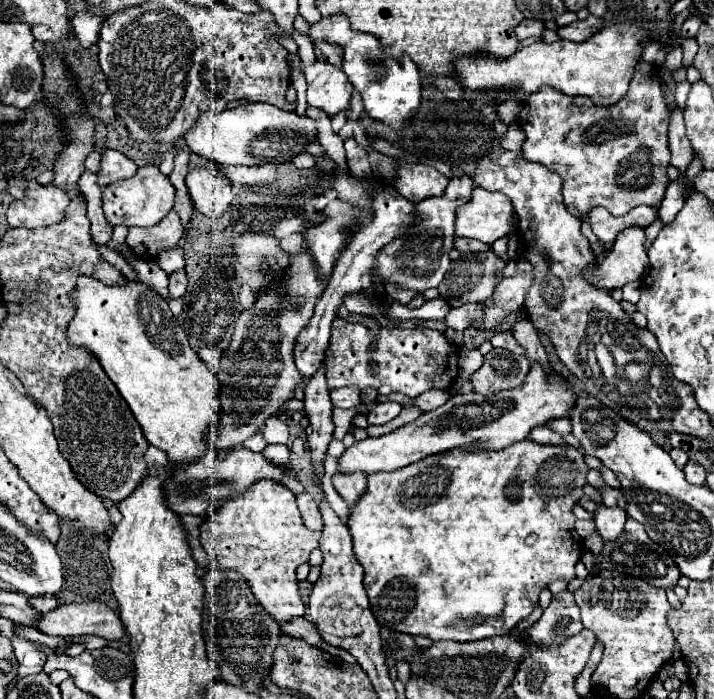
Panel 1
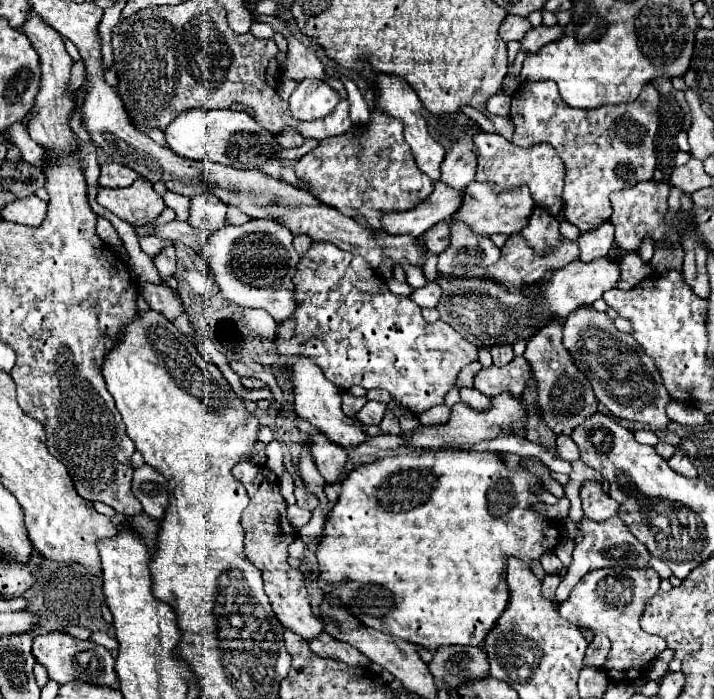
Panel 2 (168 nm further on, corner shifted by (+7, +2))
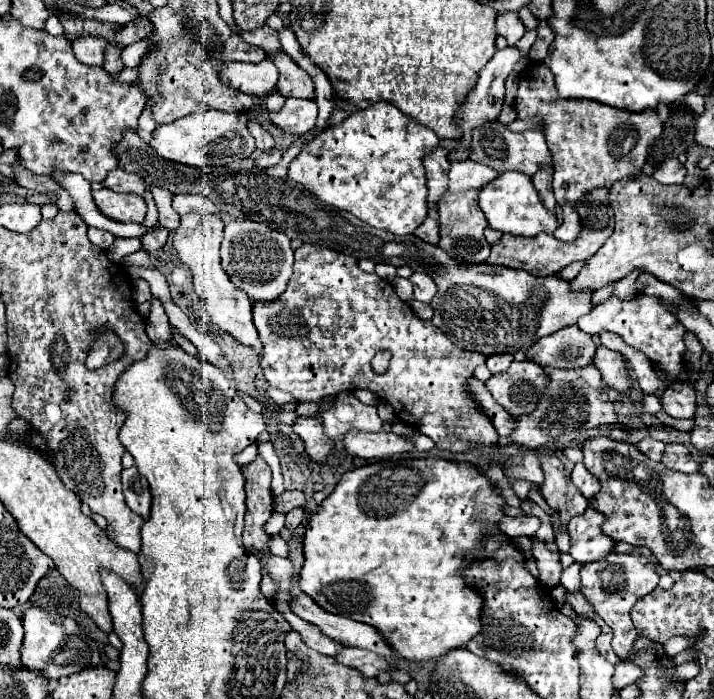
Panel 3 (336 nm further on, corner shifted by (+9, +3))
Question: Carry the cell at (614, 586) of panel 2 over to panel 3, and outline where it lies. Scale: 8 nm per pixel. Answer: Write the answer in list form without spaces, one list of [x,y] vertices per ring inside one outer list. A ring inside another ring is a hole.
[[[608,554],[608,558],[600,558],[596,562],[584,564],[580,570],[580,592],[592,602],[596,614],[612,628],[614,632],[614,652],[620,660],[628,660],[634,650],[634,640],[638,632],[630,620],[630,608],[642,596],[646,596],[652,588],[658,586],[658,572],[654,562],[648,556],[632,556],[632,554]]]

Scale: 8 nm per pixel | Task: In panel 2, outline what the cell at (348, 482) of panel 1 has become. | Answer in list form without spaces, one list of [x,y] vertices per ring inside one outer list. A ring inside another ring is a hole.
[[[316,435],[310,437],[310,453],[314,457],[314,463],[318,467],[318,471],[322,473],[322,477],[328,483],[334,483],[340,479],[344,465],[348,461],[348,455],[342,447],[338,447],[334,441],[326,439],[326,435]]]

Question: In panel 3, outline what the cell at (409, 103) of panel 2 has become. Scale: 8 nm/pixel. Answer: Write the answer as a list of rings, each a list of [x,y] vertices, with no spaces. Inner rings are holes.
[[[436,148],[424,158],[424,168],[426,168],[426,186],[428,186],[428,208],[432,212],[438,210],[436,202],[440,196],[448,190],[448,152],[444,148]]]

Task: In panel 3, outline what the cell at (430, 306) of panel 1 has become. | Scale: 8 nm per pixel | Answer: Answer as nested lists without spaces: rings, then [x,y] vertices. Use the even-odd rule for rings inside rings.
[[[414,272],[408,280],[410,280],[412,286],[414,286],[414,300],[428,304],[428,302],[434,298],[434,294],[436,294],[436,284],[434,284],[434,280],[432,280],[428,274],[424,274],[424,272]]]

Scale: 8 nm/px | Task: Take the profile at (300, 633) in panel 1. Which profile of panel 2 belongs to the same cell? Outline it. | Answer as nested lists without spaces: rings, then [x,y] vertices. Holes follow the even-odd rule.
[[[326,633],[318,635],[318,639],[310,639],[308,641],[308,647],[314,653],[318,653],[320,657],[340,659],[346,665],[352,665],[352,667],[366,667],[368,665],[368,659],[358,649],[354,649],[352,645],[342,643],[342,641],[334,639],[332,635],[326,635]]]

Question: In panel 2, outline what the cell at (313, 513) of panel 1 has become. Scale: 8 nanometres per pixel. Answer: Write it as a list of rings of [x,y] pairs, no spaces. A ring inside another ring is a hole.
[[[290,505],[288,507],[288,521],[292,523],[292,527],[296,531],[300,531],[310,521],[310,517],[312,517],[312,513],[306,511],[306,509],[302,509],[302,507],[298,507],[298,505]]]

